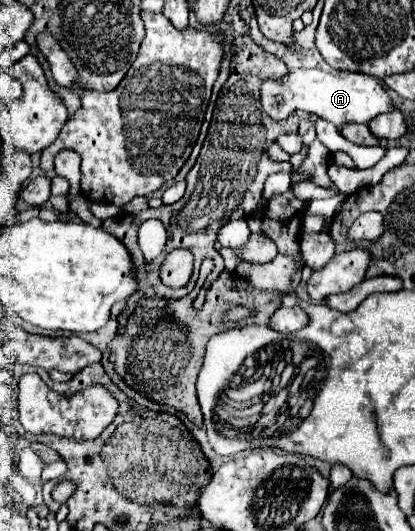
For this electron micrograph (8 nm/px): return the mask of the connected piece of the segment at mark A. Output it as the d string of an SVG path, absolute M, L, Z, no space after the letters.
M298 69L290 71L280 83L266 81L262 85L262 107L264 113L268 113L276 121L282 121L290 113L302 109L334 123L338 129L348 121L368 123L372 117L396 109L390 93L384 89L380 79L368 73L352 73L352 71L326 73L322 69Z

